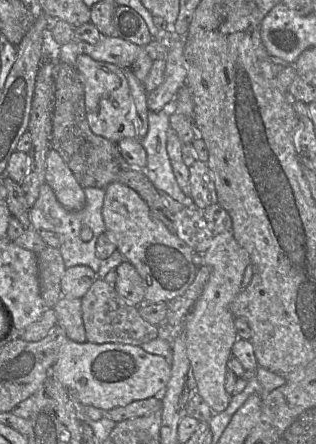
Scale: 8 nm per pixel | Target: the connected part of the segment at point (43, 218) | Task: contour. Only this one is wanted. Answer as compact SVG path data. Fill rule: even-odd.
M44 183L40 187L39 196L35 204L29 208L29 219L31 228L39 232L40 230L47 230L55 232L60 239L60 247L64 264L66 268L75 265L87 265L98 274L98 278L104 278L107 273L116 268L125 258L119 250L115 250L111 256L106 259L99 259L96 255L96 242L102 233L105 233L105 224L102 216L102 206L104 202L105 189L88 187L83 189L86 203L83 209L77 212L67 211L56 199L52 188ZM83 227L89 227L92 232L92 238L85 242L80 237L80 231Z

